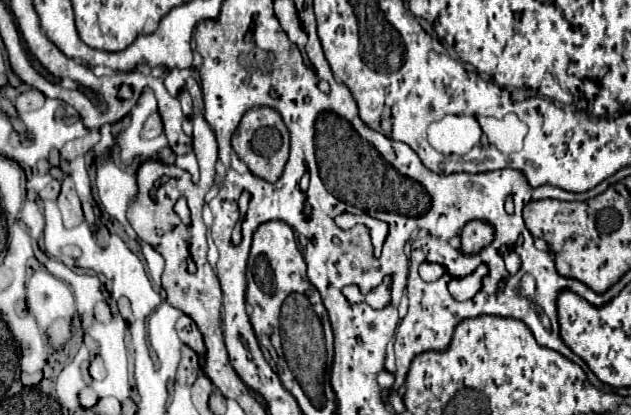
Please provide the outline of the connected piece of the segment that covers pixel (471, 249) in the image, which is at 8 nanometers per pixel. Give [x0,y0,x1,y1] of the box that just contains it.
[459,221,493,255]

